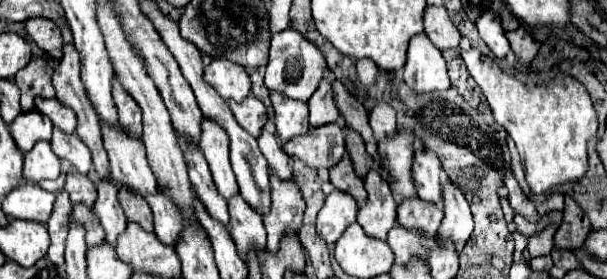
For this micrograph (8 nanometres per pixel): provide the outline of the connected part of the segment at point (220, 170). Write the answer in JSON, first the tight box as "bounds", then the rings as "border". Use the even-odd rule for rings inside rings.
{"bounds":[200,120,238,198],"border":[[[202,120],[202,140],[200,140],[200,150],[204,152],[210,172],[214,176],[216,188],[224,198],[232,198],[238,192],[238,184],[234,180],[234,172],[230,168],[228,160],[228,136],[224,128],[218,128],[212,120]]]}

